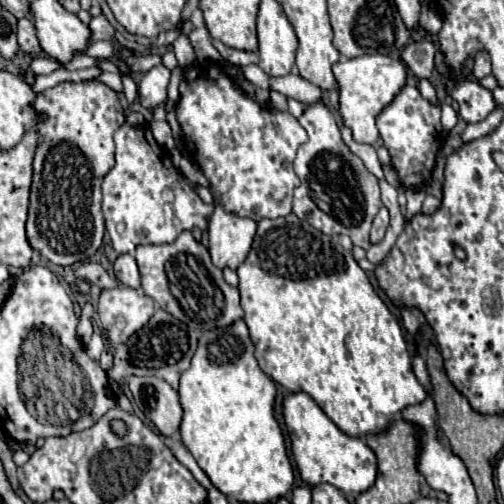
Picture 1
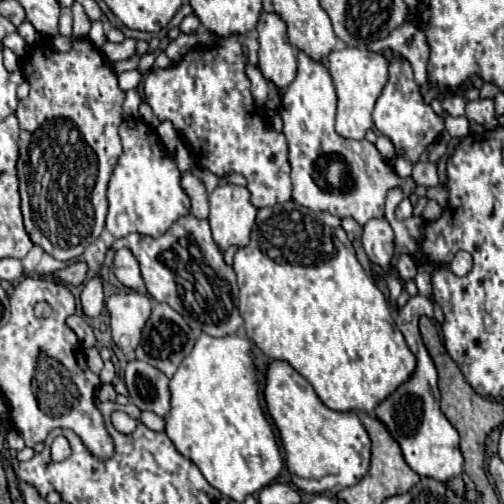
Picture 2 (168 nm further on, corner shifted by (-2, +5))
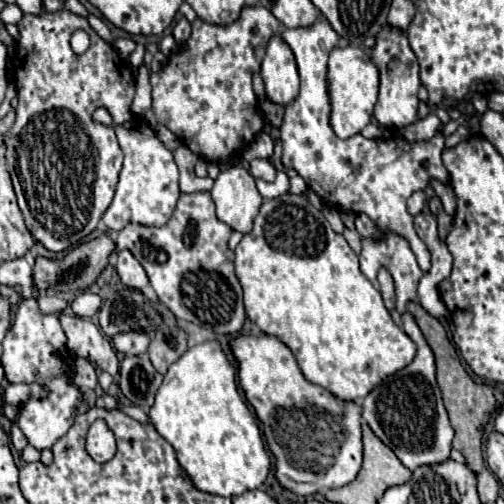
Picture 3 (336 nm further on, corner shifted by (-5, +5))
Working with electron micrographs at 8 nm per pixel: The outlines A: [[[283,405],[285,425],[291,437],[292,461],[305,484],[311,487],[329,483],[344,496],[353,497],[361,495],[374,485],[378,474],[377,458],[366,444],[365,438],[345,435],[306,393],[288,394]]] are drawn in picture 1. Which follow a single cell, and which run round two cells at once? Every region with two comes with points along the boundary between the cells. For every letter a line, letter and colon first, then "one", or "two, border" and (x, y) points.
A: one

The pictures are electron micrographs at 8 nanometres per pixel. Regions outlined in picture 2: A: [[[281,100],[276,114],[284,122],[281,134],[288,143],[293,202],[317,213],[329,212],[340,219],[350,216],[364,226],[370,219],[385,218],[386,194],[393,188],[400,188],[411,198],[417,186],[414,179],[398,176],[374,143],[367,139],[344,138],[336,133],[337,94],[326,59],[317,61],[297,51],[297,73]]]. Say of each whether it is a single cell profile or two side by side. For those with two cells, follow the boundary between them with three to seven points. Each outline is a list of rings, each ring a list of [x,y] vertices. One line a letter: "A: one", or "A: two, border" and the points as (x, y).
A: one

